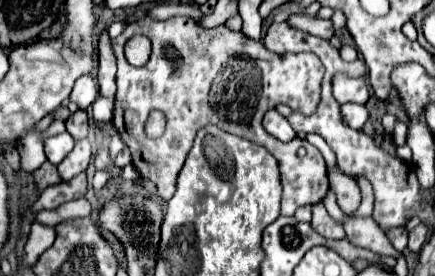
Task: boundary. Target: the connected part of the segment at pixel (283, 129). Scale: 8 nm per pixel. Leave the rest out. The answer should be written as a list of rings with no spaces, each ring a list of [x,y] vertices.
[[[268,110],[266,112],[266,116],[264,116],[264,130],[268,134],[272,134],[280,142],[290,142],[296,136],[296,132],[292,130],[290,122],[286,122],[286,118],[282,114],[278,114],[276,110]]]

